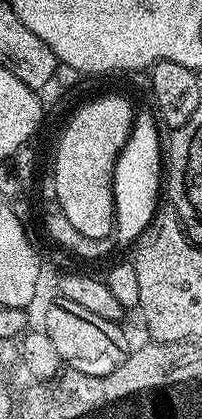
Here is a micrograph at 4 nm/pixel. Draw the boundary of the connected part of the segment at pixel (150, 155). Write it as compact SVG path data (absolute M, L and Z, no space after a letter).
M137 110L129 139L121 150L114 170L114 237L122 243L137 242L144 229L151 223L160 203L162 174L164 171L164 151L160 149L160 133L157 116L150 110Z

